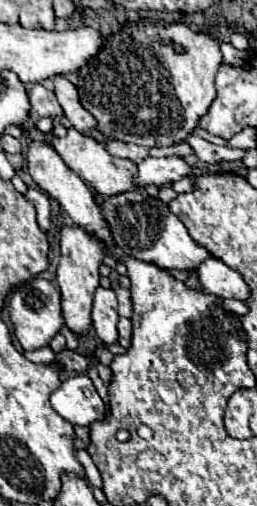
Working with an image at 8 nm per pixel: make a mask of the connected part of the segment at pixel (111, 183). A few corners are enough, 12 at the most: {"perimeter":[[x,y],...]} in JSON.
{"perimeter":[[71,127],[52,147],[92,189],[136,189],[136,163]]}

